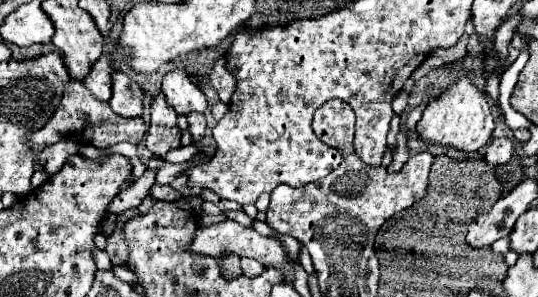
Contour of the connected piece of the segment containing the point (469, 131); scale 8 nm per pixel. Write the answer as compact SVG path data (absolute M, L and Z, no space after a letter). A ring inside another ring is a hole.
M461 78L439 100L431 100L427 104L423 118L417 122L415 130L423 142L431 142L437 146L451 146L471 154L491 142L493 114L485 100L485 94L469 78Z

